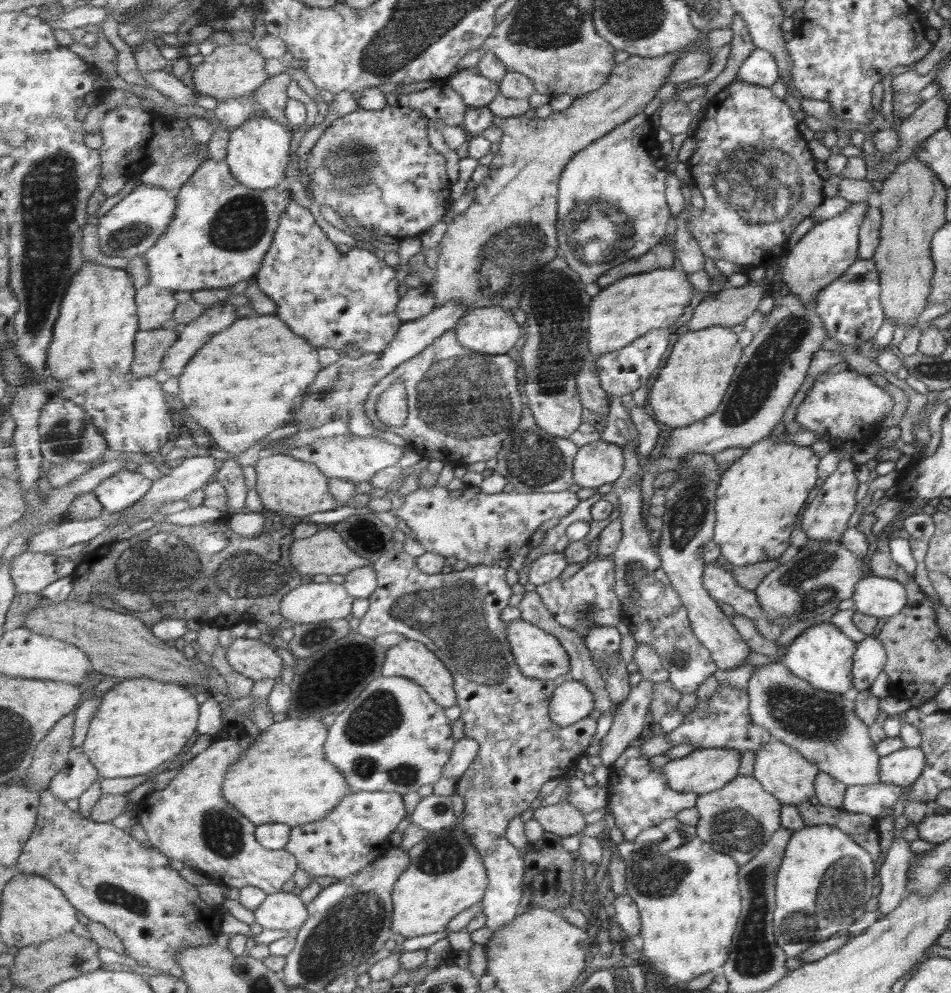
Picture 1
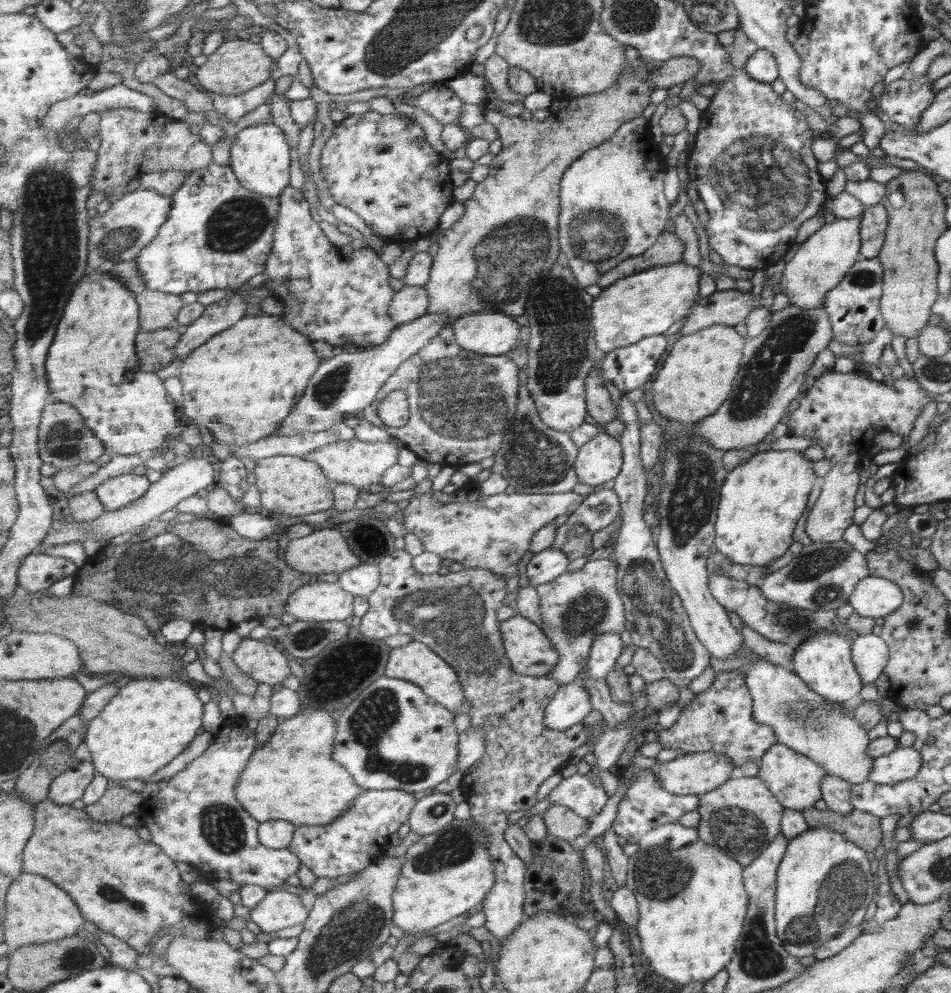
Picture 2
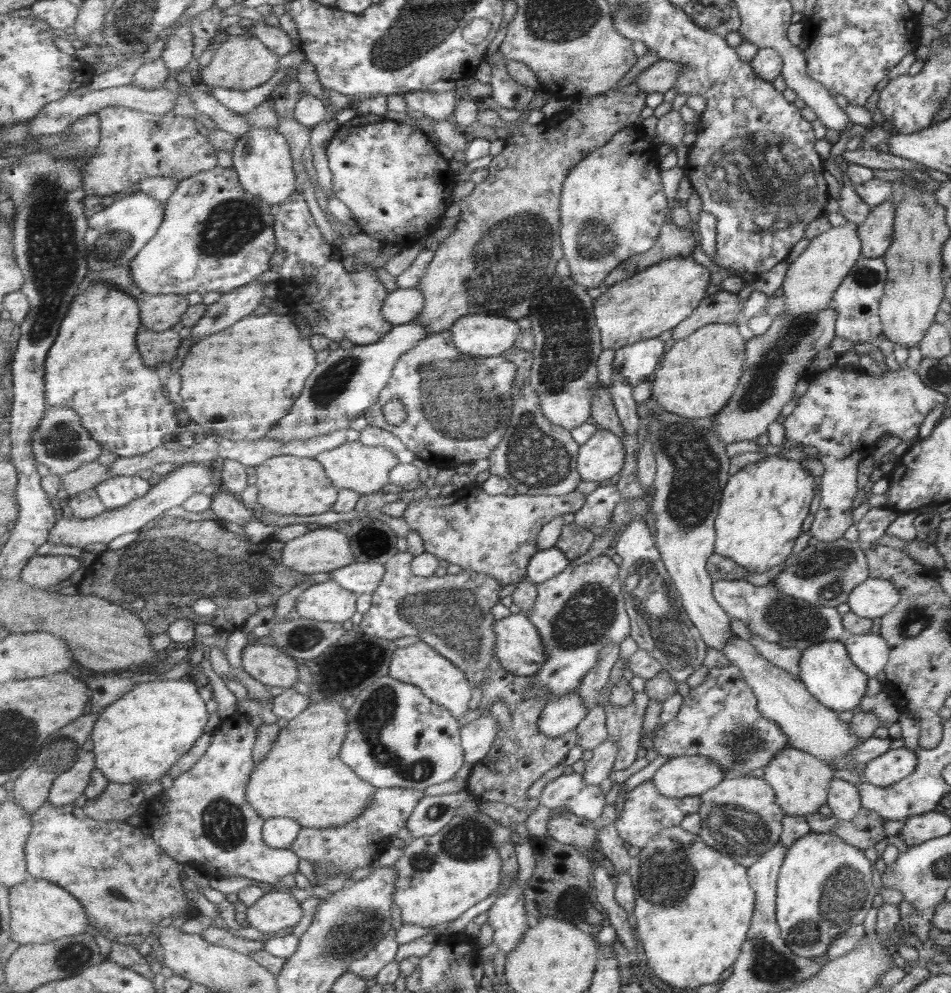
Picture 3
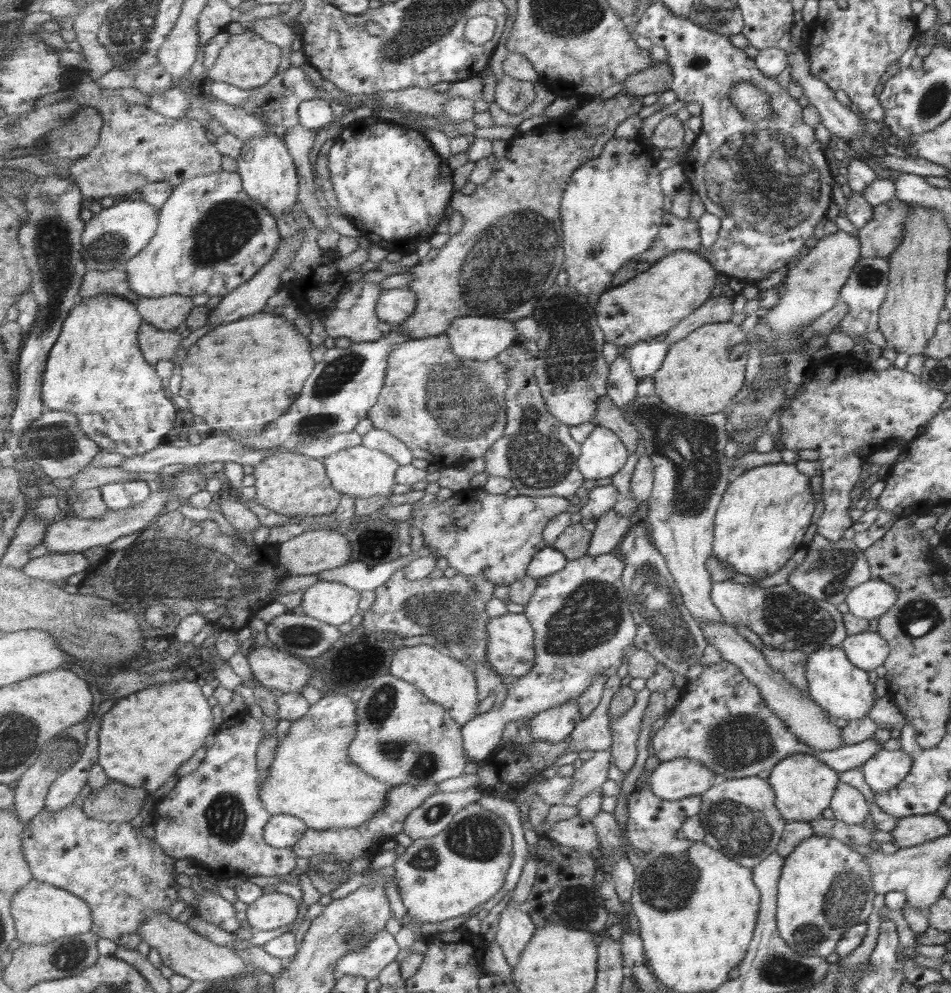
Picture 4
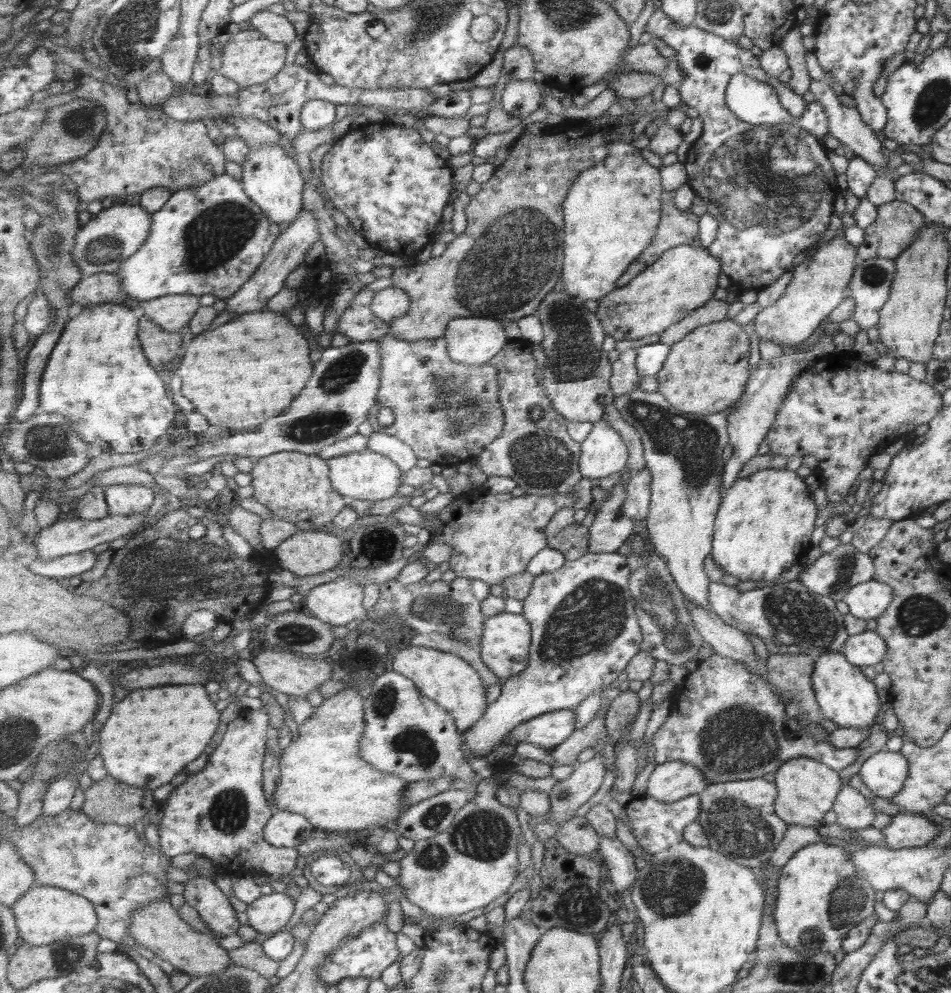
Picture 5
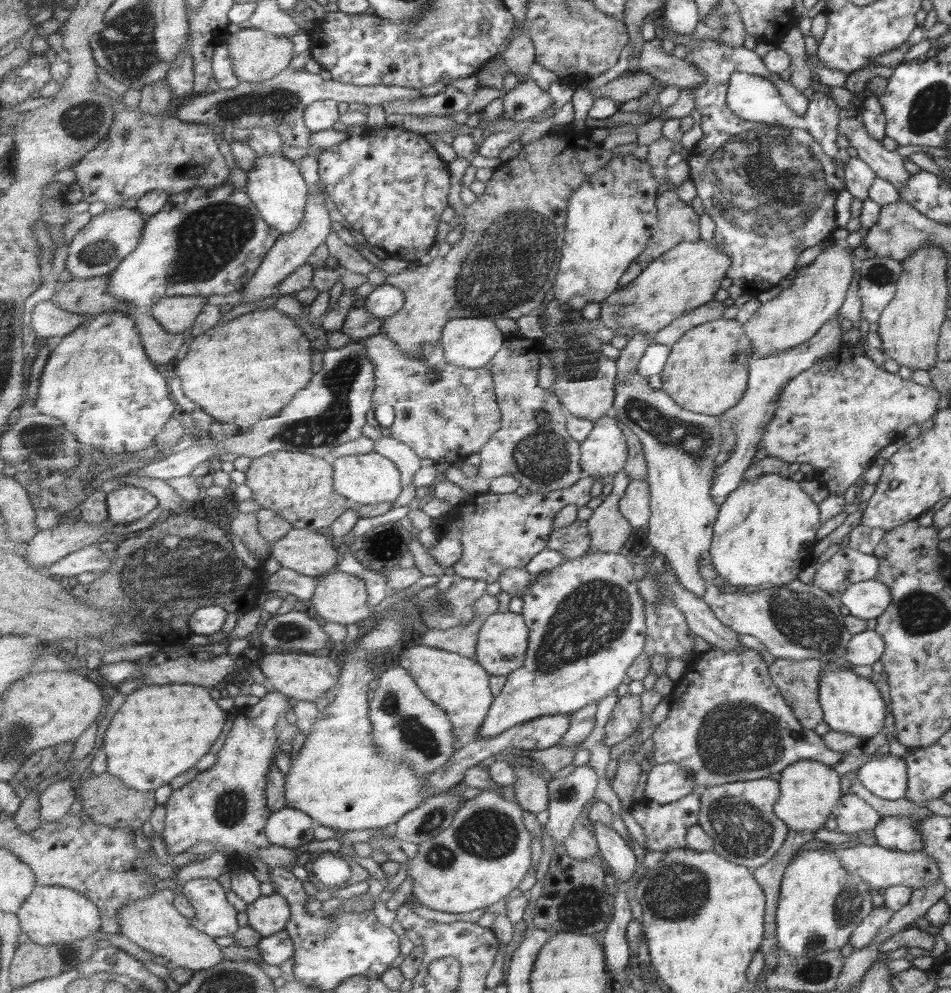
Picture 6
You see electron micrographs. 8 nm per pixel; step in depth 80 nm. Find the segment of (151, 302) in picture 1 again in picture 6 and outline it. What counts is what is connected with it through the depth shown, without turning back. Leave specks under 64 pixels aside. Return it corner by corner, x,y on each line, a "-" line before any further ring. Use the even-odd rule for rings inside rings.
172,296
162,299
149,311
167,332
182,333
192,328
201,312
209,305
209,298
201,296

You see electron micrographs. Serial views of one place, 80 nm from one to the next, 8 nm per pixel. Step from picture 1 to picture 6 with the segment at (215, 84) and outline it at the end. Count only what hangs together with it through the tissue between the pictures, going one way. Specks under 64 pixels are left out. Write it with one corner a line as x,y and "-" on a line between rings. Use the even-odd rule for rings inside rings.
250,27
229,37
227,46
229,46
232,58
232,70
241,81
255,83
271,80
291,66
292,60
295,58
293,57
295,44
291,42
291,39
277,36
266,30

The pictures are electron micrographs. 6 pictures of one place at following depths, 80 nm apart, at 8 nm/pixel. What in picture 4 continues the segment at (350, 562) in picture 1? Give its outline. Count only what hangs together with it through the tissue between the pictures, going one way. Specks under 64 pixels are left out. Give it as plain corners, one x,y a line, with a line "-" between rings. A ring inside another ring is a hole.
309,527
303,534
279,545
279,548
281,564
293,575
317,575
351,562
352,557
351,544
343,534
335,530
318,530
315,527

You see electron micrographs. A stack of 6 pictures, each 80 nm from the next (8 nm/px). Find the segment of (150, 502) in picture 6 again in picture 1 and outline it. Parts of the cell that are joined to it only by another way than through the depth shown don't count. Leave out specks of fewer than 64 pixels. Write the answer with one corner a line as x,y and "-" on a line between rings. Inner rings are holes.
126,469
110,476
94,490
105,511
110,513
125,511
144,498
152,487
152,481

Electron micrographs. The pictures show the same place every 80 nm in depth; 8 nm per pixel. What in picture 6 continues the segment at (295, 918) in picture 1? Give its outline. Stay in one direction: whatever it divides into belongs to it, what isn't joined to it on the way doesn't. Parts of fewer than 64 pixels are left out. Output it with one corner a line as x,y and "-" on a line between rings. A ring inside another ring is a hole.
276,892
261,895
255,902
247,904
245,912
248,915
248,926
262,937
286,930
292,919
290,902

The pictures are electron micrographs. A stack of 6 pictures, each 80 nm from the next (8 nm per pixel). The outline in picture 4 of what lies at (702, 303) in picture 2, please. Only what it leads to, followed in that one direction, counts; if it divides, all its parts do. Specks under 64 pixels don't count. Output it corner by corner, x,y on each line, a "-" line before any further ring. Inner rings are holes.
723,294
709,298
703,306
693,312
693,315
685,318
680,324
677,324
677,327
671,328
666,333
665,342
675,344
675,342
687,338
692,332
705,327
707,324
727,323
731,316
733,316
733,312
731,312
731,300
729,298
725,298

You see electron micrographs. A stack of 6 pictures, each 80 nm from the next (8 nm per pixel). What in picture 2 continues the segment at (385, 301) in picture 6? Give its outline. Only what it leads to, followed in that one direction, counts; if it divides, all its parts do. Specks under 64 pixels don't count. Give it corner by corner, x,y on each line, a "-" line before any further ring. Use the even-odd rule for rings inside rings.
405,285
400,291
395,292
389,316
392,316
393,321
400,326
426,316
427,311
429,311
427,290
424,287

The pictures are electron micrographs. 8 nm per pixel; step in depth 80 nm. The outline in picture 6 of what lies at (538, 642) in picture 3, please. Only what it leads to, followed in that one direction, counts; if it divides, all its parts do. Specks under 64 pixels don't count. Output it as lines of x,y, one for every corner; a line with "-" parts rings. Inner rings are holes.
497,612
483,622
477,643
476,660
487,672
495,676
507,676
524,666
528,654
530,628
522,613

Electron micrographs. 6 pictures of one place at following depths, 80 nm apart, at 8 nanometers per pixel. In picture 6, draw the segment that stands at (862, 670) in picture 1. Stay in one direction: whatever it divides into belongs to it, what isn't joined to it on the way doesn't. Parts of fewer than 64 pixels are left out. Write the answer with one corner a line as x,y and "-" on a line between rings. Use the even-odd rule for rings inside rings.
873,630
851,635
843,658
857,666
869,666
880,660
884,651
882,638

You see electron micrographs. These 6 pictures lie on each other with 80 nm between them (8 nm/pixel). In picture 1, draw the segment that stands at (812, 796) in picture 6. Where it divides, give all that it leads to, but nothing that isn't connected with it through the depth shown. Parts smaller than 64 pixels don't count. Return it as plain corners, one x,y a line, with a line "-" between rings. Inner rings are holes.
771,738
760,751
755,751
754,754
755,763
751,777
759,781
765,792
771,793
780,804
797,806
809,802
809,798
815,796
813,780
819,769
805,761
796,751
793,751
793,748

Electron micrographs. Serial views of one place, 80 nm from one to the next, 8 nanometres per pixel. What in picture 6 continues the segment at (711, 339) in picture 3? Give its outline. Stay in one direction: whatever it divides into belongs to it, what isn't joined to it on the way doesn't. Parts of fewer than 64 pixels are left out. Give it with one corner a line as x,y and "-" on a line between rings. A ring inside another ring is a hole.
713,320
687,331
670,352
660,375
662,391
691,412
717,417
744,395
749,340
743,328
731,320

